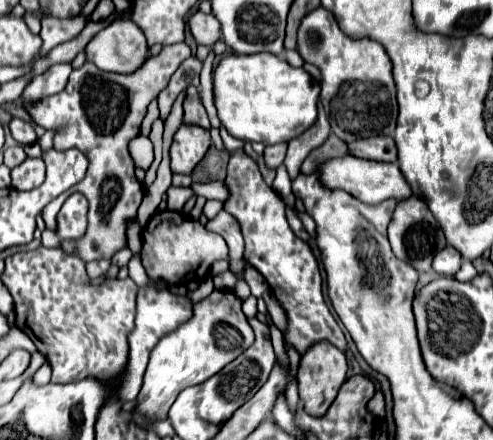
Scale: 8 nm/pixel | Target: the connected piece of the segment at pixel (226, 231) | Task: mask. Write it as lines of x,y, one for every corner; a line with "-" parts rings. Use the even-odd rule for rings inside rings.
221,210
215,218
205,222
205,228
209,232
215,232
225,238
225,242
229,246
229,272
241,274
245,262
243,262
243,236
239,232
237,220
231,214
227,214
225,210

